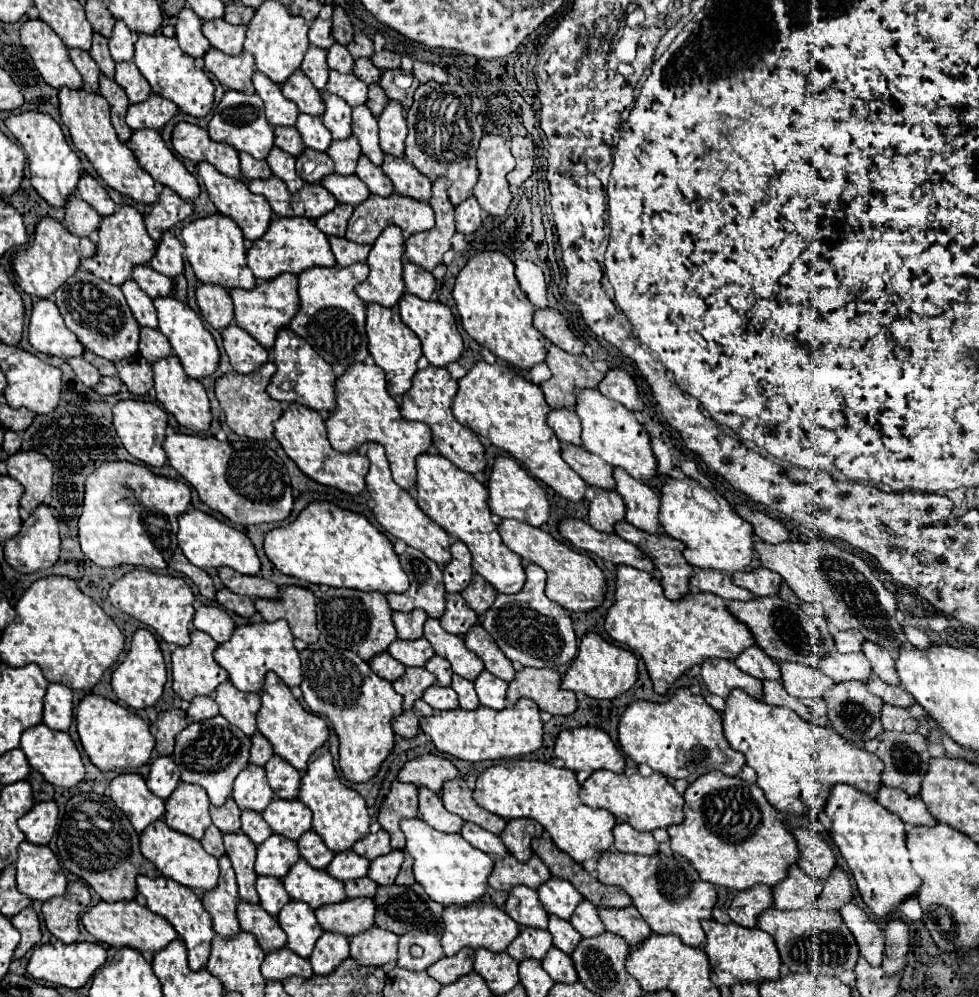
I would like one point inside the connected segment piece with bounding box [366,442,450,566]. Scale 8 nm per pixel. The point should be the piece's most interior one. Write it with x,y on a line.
396,511

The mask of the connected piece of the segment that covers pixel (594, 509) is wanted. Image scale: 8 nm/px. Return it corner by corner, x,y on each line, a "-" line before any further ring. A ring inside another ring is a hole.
594,488
594,500
588,508
588,522
596,530
612,532
616,520
624,520
624,500
614,490

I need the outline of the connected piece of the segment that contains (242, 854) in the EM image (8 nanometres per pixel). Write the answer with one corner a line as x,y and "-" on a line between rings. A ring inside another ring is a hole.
226,832
226,834
222,834
222,838
224,838
226,854
232,860
232,868
236,870
240,900
258,902
258,894
254,888
254,882
256,882
256,870
254,870
256,844
244,832
234,832
234,834

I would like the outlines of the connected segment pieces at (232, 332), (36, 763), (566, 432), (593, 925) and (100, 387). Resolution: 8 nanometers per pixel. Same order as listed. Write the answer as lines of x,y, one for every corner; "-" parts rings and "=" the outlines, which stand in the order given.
230,324
222,330
222,342
232,368
240,370
240,374
248,374
268,360
268,350
236,324
=
36,724
36,726
32,726
32,728
28,728
28,730
22,732
20,748
26,754
30,766
34,770
38,770
44,776
44,780
50,782
50,784
54,784
54,786
72,788
72,786
76,786
84,778
82,756
78,752
78,748
74,746
72,738
66,732
52,730
46,724
=
552,408
546,420
562,442
580,444
580,420
576,412
572,412
570,408
=
582,900
582,902
576,906
576,910
574,910
572,918
570,918
570,924
572,924
582,936
596,936
596,934
600,934
600,932
604,930
604,924
602,924
602,920
600,920
600,916
598,916
598,910
596,910
594,904
590,904
588,900
=
102,376
102,378
100,378
100,382
96,384
96,392
104,394
104,396
116,394
116,392
120,392
120,388
122,388
122,382
118,380
118,376
112,376
112,378

